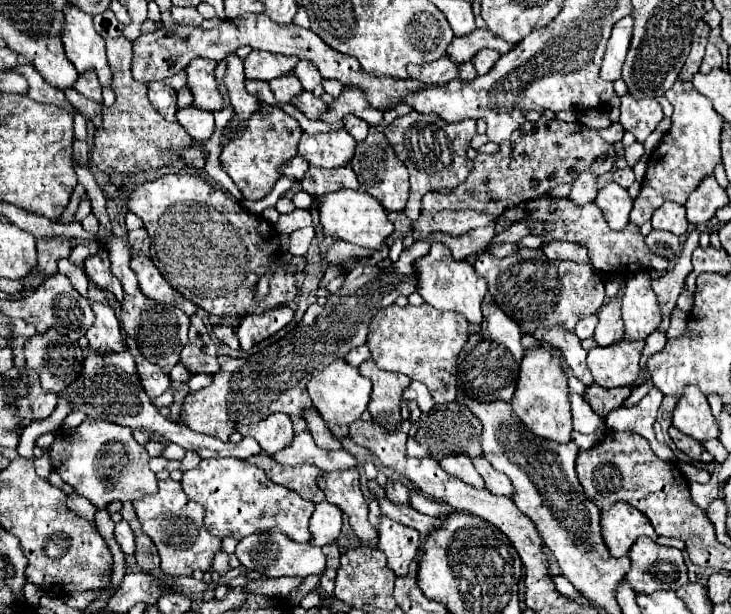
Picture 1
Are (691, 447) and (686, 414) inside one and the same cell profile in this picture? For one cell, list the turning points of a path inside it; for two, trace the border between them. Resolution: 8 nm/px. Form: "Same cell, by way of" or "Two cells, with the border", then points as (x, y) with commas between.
Two cells, with the border (672, 425), (679, 432), (691, 436), (691, 438), (695, 438), (695, 440), (705, 445)

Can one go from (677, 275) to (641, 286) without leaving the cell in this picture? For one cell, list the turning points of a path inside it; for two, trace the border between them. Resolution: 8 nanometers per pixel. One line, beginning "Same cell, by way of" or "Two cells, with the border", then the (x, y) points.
Two cells, with the border (651, 280), (651, 288), (653, 289), (655, 296), (657, 296), (659, 308), (662, 314), (662, 320), (658, 329)

